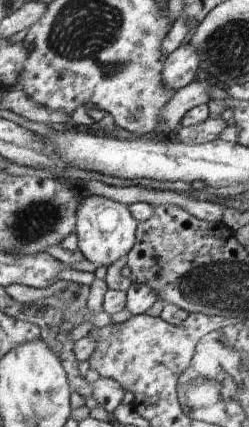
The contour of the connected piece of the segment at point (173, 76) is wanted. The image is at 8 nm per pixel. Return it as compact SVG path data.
M191 43L181 45L173 53L167 56L162 74L163 84L168 89L181 90L195 80L195 75L197 75L197 69L199 69L199 67L201 68L199 51L197 51Z

